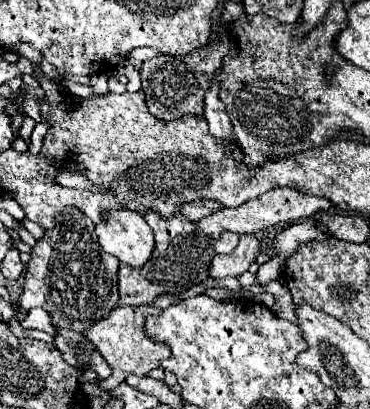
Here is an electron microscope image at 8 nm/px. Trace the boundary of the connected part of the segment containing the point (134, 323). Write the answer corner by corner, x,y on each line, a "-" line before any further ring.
117,306
117,308
111,310
111,314
107,318
95,322
87,330
87,338
95,344
95,348
103,354
103,358
113,368
113,374
107,380
99,382
99,386
103,390
117,388
131,374
135,374
135,376
147,376
149,370
161,366
161,360
169,358
167,344
151,340
145,334
145,330
143,330
147,314
151,314
149,306

